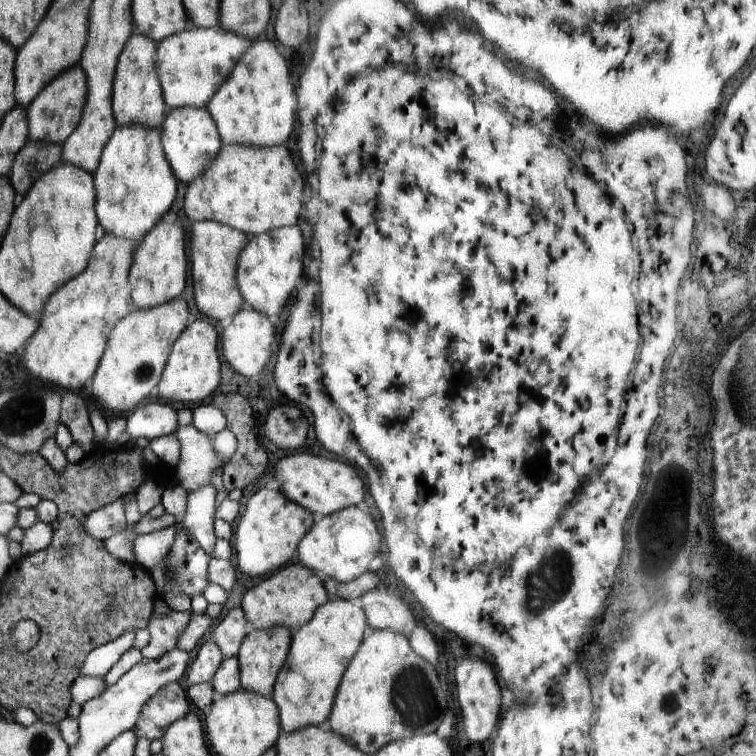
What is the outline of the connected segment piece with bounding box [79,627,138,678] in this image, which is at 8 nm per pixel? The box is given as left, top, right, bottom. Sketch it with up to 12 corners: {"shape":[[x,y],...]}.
{"shape":[[134,627],[88,653],[79,676],[106,676],[134,644]]}

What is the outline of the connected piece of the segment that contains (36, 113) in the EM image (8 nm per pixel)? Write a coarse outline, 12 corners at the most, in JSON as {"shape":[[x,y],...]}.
{"shape":[[80,64],[27,108],[29,140],[63,144],[87,97]]}

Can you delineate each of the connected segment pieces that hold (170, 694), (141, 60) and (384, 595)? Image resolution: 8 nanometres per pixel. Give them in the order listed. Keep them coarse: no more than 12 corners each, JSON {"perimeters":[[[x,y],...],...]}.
{"perimeters":[[[178,681],[153,694],[133,726],[137,738],[162,738],[191,710]],[[134,30],[112,89],[117,126],[161,128],[155,40]],[[385,590],[357,603],[369,630],[392,629],[408,638],[416,626],[410,609]]]}

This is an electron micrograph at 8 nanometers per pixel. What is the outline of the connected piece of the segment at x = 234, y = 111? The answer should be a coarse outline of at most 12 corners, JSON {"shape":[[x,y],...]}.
{"shape":[[255,38],[205,108],[222,145],[286,146],[286,54]]}

